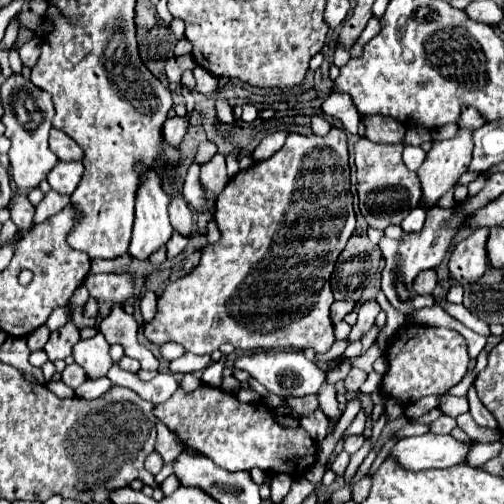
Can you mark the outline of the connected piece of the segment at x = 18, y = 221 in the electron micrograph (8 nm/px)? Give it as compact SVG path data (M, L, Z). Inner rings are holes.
M15 195L11 197L11 221L19 227L19 231L27 233L31 231L31 227L35 225L33 215L35 215L35 207L29 203L29 199L25 195Z

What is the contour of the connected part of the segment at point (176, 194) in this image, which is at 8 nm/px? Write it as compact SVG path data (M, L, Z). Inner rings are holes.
M171 191L171 201L169 201L169 217L171 217L171 225L175 231L191 237L193 233L197 233L197 225L193 223L193 213L189 209L189 205L183 201L181 191Z

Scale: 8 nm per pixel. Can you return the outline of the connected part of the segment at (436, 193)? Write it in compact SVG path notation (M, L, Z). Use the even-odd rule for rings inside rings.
M465 109L461 113L461 131L457 137L449 139L449 141L433 141L423 165L417 169L417 175L421 179L421 189L423 189L423 197L421 197L421 203L423 207L435 207L437 201L457 185L457 181L461 179L463 173L467 173L469 169L469 163L471 163L471 153L473 153L473 141L471 141L471 131L481 127L485 123L481 123L481 117L477 115L477 111L473 109Z

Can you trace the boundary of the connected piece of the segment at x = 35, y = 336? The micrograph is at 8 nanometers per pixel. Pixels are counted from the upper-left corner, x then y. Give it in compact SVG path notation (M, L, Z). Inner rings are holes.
M41 327L41 329L35 329L33 333L29 333L27 335L27 345L29 345L29 349L31 351L35 351L35 349L43 349L43 345L45 345L45 341L49 339L49 329L47 327Z

